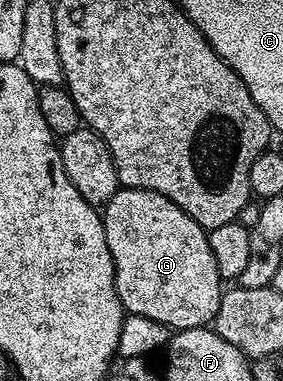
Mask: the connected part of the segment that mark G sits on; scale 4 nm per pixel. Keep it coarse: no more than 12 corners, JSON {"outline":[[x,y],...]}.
{"outline":[[118,189],[107,249],[128,314],[212,324],[223,294],[205,228]]}

